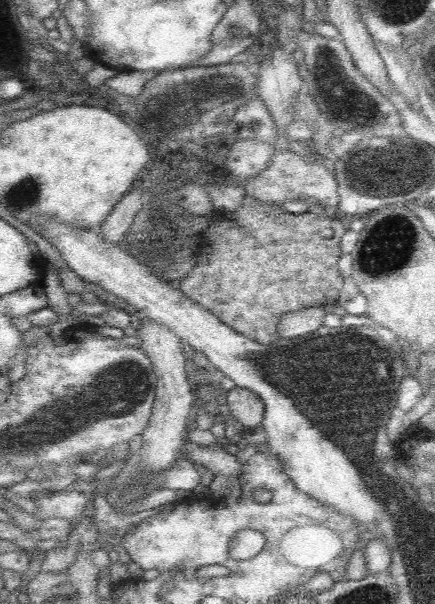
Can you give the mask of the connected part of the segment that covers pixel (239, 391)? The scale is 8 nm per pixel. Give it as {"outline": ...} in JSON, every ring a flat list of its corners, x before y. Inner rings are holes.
{"outline":[[235,386,225,392,226,404,230,409,230,417,245,428,256,430,264,419,264,403,254,392,243,387]]}

